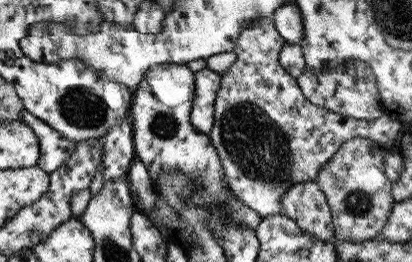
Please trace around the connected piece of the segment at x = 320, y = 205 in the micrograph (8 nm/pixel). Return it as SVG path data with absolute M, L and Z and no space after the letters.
M316 180L293 185L281 197L280 205L285 215L297 221L305 232L332 241L335 229L331 206Z

